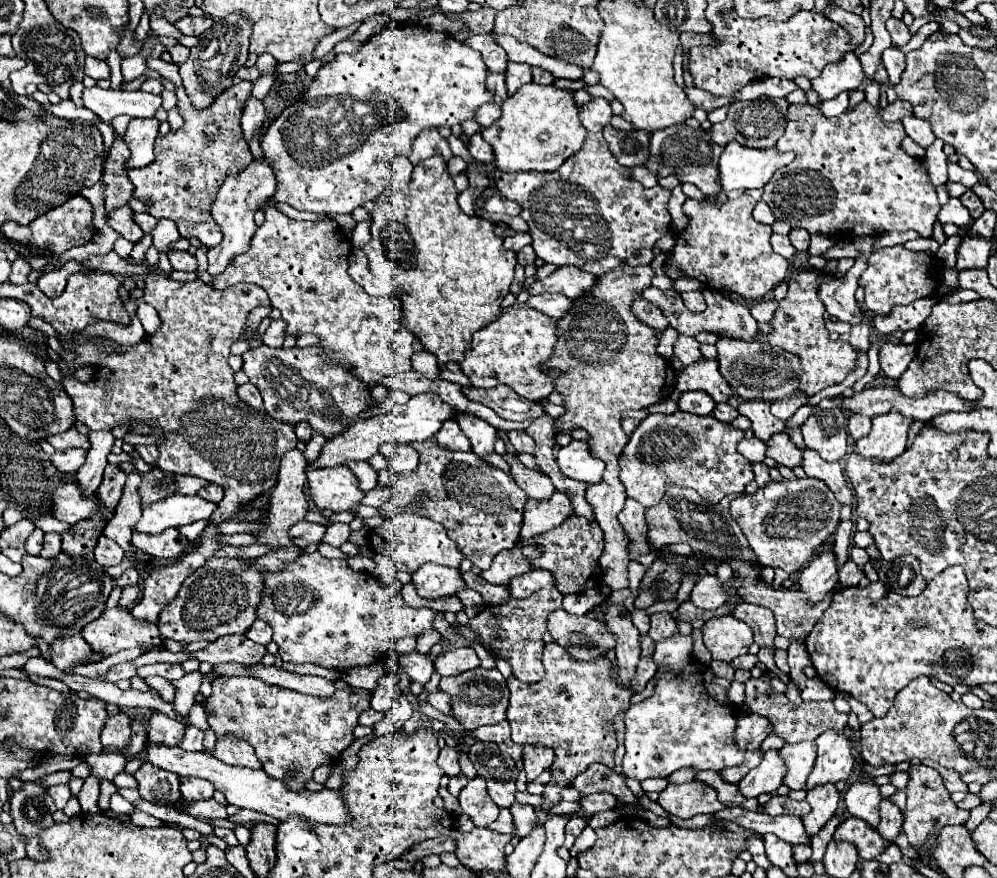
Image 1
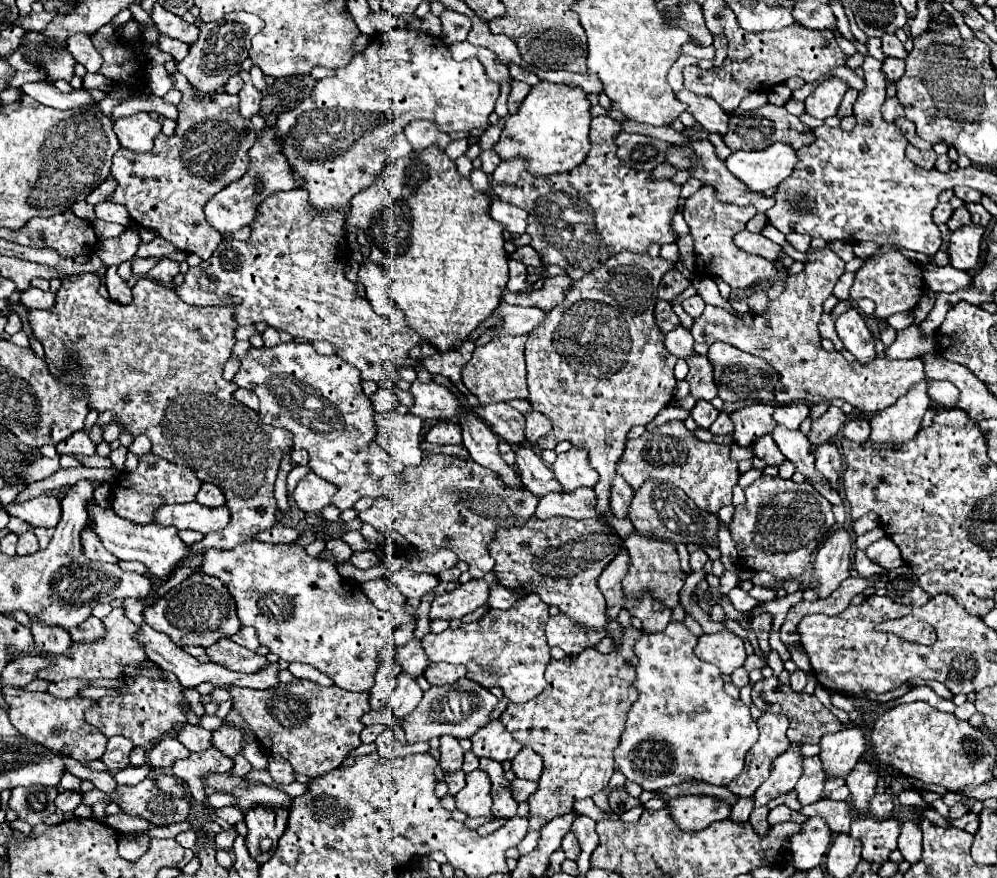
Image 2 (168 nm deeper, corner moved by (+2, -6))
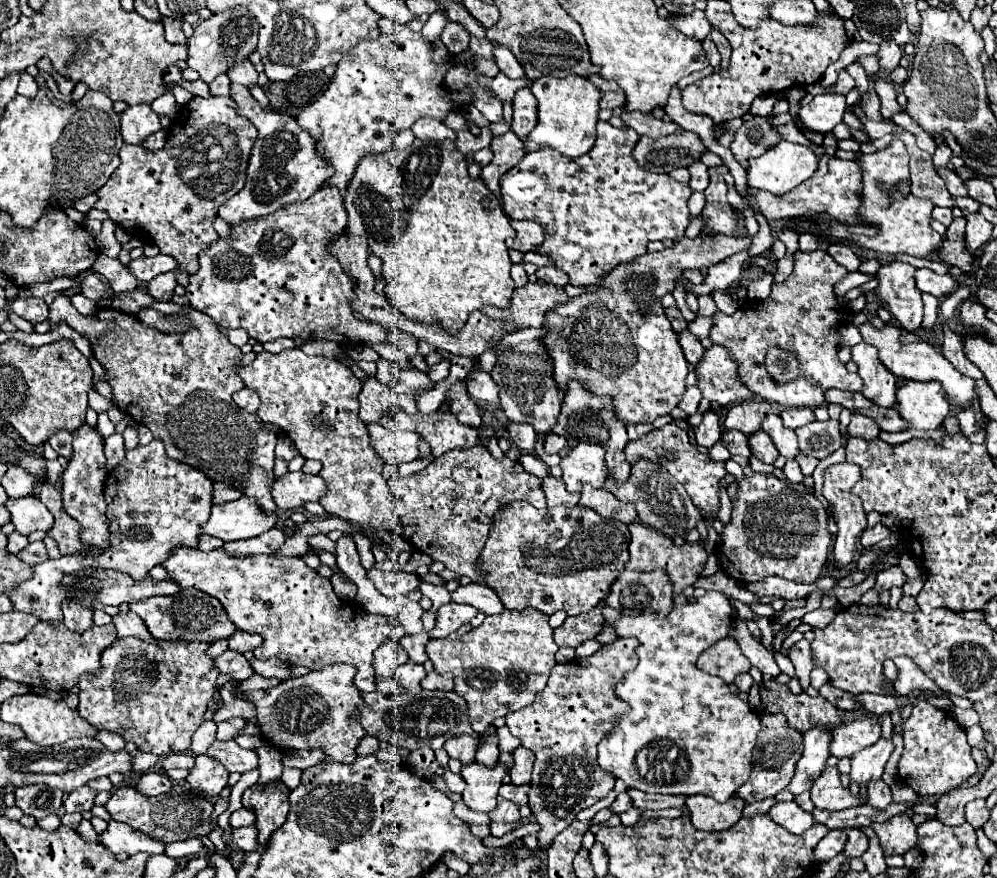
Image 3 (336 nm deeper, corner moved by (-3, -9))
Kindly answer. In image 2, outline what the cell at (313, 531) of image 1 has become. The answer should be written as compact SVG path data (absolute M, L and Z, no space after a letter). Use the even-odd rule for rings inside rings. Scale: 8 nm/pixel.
M272 526L256 536L256 540L266 542L266 544L292 544L302 532L296 528L286 528L286 526Z

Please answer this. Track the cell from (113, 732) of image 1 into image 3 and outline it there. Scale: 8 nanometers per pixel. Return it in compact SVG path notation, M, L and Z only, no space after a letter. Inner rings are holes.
M117 639L115 645L107 647L101 655L101 667L95 675L81 675L77 687L79 691L79 715L87 719L93 727L119 733L125 741L133 741L139 751L155 755L183 753L191 745L191 737L197 727L203 723L207 703L215 693L215 681L219 669L213 659L207 655L209 643L171 643L155 641L147 643L143 639Z

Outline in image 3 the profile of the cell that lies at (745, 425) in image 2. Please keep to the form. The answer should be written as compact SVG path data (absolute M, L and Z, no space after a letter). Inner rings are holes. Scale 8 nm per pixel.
M761 401L737 403L737 405L733 405L729 409L723 425L727 429L737 429L737 431L741 431L745 435L751 435L751 433L761 429L761 421L769 413L777 413L777 409L771 403L761 403Z

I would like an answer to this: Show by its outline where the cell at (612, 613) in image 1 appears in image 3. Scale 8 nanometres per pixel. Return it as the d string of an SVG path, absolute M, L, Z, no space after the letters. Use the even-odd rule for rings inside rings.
M513 501L511 505L499 507L499 511L493 515L489 539L479 559L479 571L483 571L485 585L499 595L505 609L521 611L523 607L533 607L545 615L565 609L567 615L579 615L591 611L597 607L597 599L605 599L609 595L611 585L627 565L627 547L627 525L613 519L603 519L589 507L535 509L527 501Z

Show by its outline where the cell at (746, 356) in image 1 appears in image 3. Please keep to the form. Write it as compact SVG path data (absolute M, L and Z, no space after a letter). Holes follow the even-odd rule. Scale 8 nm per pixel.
M713 345L707 349L699 361L699 367L693 371L697 375L697 387L705 399L717 401L721 407L753 401L751 391L739 381L735 361L727 355L727 351L723 351L723 347Z

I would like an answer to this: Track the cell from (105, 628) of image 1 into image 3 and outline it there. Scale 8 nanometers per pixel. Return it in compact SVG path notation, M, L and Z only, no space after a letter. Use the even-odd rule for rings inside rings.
M65 599L61 603L63 609L63 617L65 617L65 625L71 631L85 631L89 627L93 627L93 609L89 607L79 607L79 603Z

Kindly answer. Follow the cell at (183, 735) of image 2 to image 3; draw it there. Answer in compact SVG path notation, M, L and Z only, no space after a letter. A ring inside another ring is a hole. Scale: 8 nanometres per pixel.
M233 739L229 741L215 741L209 751L207 751L209 757L217 759L223 763L223 767L233 773L245 773L245 771L251 771L251 769L257 769L259 767L259 755L257 751L251 751L251 749L243 749L239 747Z

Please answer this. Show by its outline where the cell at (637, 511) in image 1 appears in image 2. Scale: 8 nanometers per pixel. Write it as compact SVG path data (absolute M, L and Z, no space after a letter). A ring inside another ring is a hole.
M616 476L612 484L612 498L610 498L610 506L616 518L622 518L622 520L628 518L632 498L634 498L634 490L622 480L622 476Z

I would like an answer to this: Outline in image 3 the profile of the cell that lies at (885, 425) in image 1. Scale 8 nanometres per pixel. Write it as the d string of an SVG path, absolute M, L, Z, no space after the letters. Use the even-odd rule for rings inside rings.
M903 381L897 387L899 411L911 429L937 429L951 413L943 387L935 381Z

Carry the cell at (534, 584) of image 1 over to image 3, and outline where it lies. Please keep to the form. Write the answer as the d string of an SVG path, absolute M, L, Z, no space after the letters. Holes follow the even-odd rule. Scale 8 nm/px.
M469 583L469 585L459 585L453 593L451 593L451 601L453 603L467 603L477 607L481 613L493 615L503 611L503 603L499 601L497 593L491 591L491 587L479 585L479 583Z

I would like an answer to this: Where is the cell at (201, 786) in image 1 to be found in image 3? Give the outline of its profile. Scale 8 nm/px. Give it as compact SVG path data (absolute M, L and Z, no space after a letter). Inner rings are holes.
M143 773L141 779L137 781L137 791L147 795L147 797L153 797L153 795L161 795L161 793L169 791L171 785L173 785L173 781L167 775Z

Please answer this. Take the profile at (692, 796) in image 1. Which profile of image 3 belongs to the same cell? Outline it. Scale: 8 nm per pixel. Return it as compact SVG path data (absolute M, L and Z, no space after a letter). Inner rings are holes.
M691 795L687 797L685 805L691 813L693 825L699 831L723 831L733 827L741 819L745 801L737 795L733 795L725 803L717 803L715 799L705 795Z

